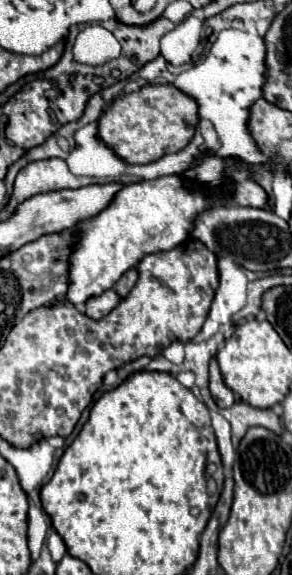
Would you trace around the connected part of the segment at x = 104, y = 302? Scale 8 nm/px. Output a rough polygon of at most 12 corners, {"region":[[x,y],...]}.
{"region":[[107,290],[85,304],[93,320],[107,316],[121,298]]}

